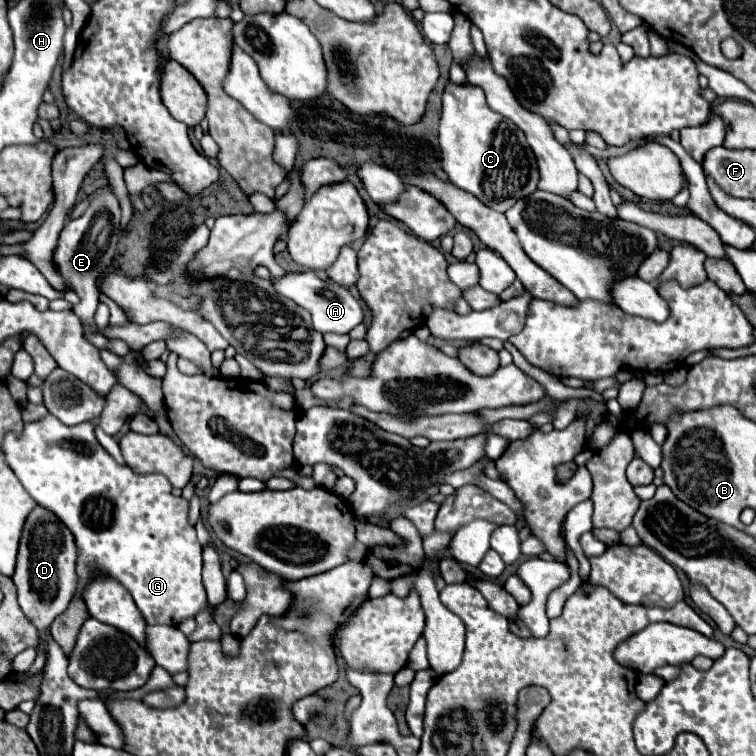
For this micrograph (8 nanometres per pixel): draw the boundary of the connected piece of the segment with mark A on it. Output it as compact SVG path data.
M286 272L280 278L272 278L272 284L276 286L276 292L282 296L294 300L298 306L308 310L314 320L314 328L318 332L336 332L336 334L348 334L356 324L364 320L360 302L340 284L336 282L324 282L314 272Z

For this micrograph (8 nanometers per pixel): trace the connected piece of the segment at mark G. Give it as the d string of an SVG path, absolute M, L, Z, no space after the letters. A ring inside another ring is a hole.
M52 414L24 424L22 436L8 434L2 450L8 466L16 472L28 494L72 530L78 546L76 574L79 591L84 590L94 576L108 576L132 594L148 624L178 626L182 620L194 618L204 608L214 614L214 606L208 602L202 584L202 546L196 538L196 528L188 522L188 500L174 496L172 486L164 476L134 474L128 466L120 466L100 446L92 422L66 426Z

